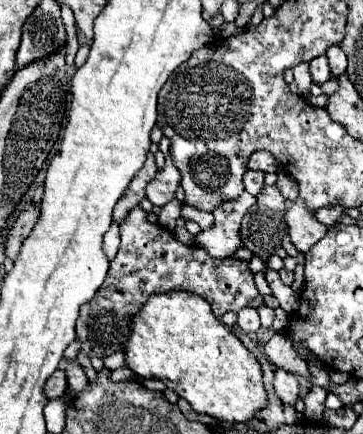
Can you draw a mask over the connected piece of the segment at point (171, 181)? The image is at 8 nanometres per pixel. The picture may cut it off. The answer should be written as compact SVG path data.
M163 136L159 142L159 150L165 157L165 168L161 172L157 172L157 178L149 184L147 188L147 198L153 206L165 206L167 202L171 202L175 198L175 190L179 186L179 172L171 162L170 140Z

